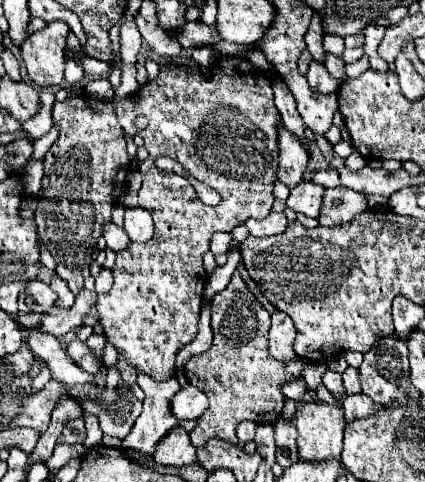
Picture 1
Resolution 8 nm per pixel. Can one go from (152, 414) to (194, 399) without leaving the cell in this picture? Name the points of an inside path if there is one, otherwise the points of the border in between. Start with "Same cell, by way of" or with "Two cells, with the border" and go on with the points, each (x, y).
Two cells, with the border (179, 421), (176, 420), (175, 416), (172, 416), (168, 402), (176, 392), (179, 392), (182, 386)

